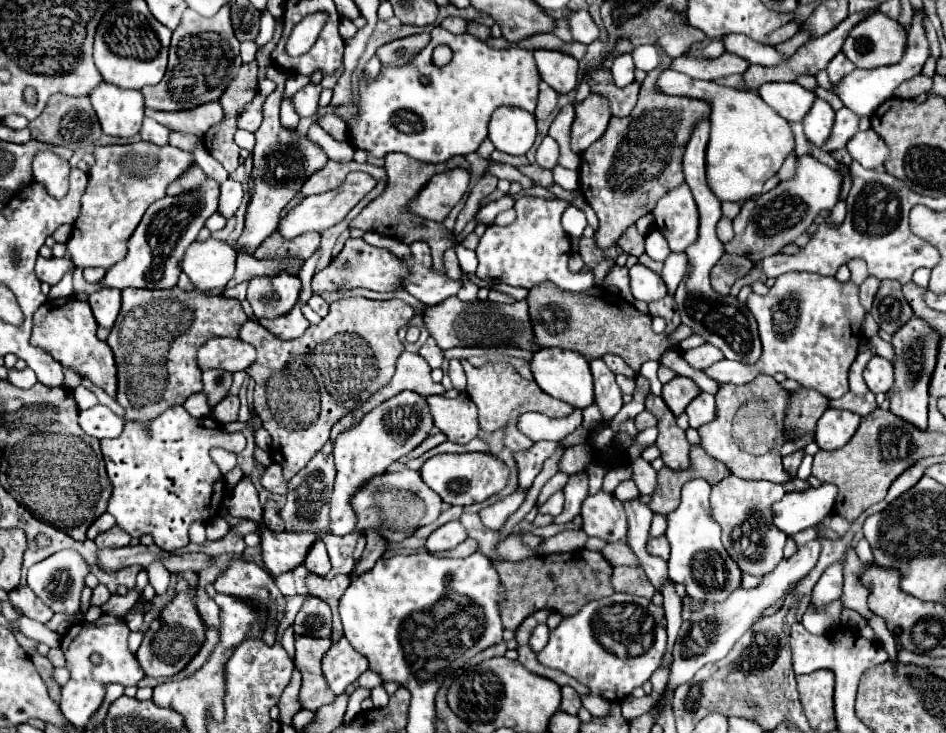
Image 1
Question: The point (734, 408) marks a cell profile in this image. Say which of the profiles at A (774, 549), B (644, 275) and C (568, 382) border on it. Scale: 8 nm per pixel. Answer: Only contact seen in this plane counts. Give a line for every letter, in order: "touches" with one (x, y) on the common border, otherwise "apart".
A: touches (755, 479)
B: apart
C: apart

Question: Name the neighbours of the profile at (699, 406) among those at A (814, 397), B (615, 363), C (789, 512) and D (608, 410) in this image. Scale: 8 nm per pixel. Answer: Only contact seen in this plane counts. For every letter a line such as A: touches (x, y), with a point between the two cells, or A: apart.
A: apart
B: apart
C: apart
D: apart

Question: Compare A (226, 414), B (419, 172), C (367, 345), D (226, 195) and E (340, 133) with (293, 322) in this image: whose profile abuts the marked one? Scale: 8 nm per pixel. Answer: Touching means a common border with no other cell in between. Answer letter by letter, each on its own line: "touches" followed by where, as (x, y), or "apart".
A: apart
B: apart
C: touches (281, 337)
D: apart
E: apart

